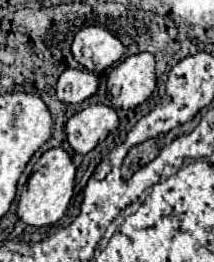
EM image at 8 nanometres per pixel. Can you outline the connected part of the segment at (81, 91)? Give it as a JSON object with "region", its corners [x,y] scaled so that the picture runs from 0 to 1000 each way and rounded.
{"region":[[[318,260],[280,282],[262,321],[262,366],[290,389],[364,397],[449,359],[458,344],[458,298],[411,267],[346,267]]]}

